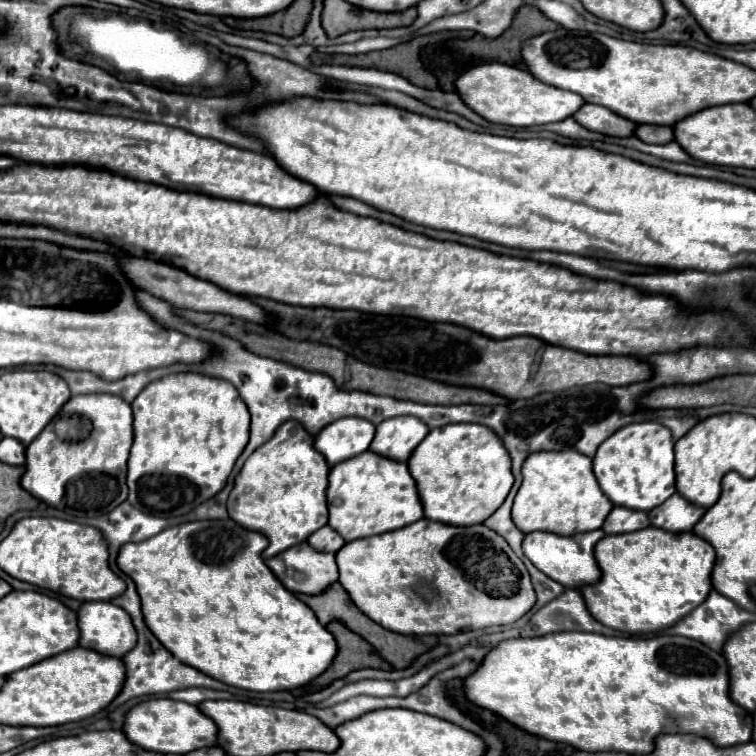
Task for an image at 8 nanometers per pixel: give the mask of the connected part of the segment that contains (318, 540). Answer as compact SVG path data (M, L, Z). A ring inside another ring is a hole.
M325 525L319 531L315 531L313 535L309 535L307 543L317 551L329 551L329 553L337 553L345 545L343 537L329 525Z

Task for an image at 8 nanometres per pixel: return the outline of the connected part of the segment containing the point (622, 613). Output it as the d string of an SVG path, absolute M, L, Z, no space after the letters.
M645 527L625 535L605 535L595 545L595 559L601 569L601 581L583 585L579 591L589 613L599 623L629 635L653 633L675 625L693 607L699 607L711 591L715 551L691 531L671 533Z

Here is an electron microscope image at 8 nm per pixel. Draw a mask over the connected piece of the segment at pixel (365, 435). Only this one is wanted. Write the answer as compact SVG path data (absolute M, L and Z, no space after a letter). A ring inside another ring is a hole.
M339 419L337 423L329 423L325 431L315 435L315 449L327 459L329 465L337 465L345 459L351 459L369 449L373 441L375 425L367 419Z

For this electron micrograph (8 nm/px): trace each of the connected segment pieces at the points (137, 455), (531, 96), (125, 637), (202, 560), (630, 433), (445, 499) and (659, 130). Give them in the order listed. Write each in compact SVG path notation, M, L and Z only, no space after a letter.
M177 373L167 375L159 381L149 383L141 395L131 403L133 407L133 445L129 453L129 473L126 476L129 487L129 503L149 515L181 517L193 511L203 501L219 493L231 469L249 441L249 411L239 401L237 389L223 379L213 379L199 373Z
M483 63L467 69L455 79L455 89L461 101L483 119L513 127L533 127L563 121L583 105L583 99L577 93L537 83L537 79L533 79L527 71L503 63Z
M87 601L77 611L81 639L79 645L103 655L123 657L137 643L131 617L109 601Z
M205 519L205 521L191 521L191 523L181 523L175 527L167 527L165 531L157 533L153 539L147 539L145 543L127 543L125 547L121 547L119 555L117 555L117 567L127 573L135 585L137 585L137 593L141 597L141 611L143 611L143 619L145 625L153 631L153 635L183 663L203 671L205 675L219 679L227 685L239 687L239 689L249 689L249 691L285 691L285 689L295 689L301 687L305 683L309 683L311 679L315 679L317 675L321 675L333 661L335 653L337 653L337 645L333 635L317 621L315 613L303 603L299 601L291 591L287 591L281 581L273 575L273 571L269 571L269 567L263 561L263 551L267 547L267 537L263 533L257 531L249 531L241 525L237 525L231 519Z
M655 421L621 427L597 449L597 455L593 457L593 471L603 493L613 505L651 511L677 491L673 469L673 435L665 425Z
M475 423L433 429L407 463L417 483L425 517L447 525L483 523L499 509L513 485L511 459L501 439L491 429Z
M637 125L635 137L645 143L669 143L673 139L673 129L667 125Z

